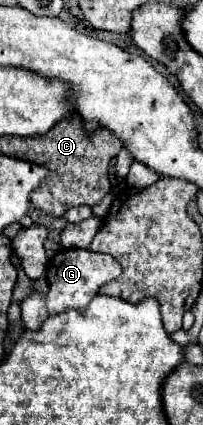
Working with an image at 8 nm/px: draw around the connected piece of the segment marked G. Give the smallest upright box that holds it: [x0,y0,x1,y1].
[47,248,121,314]

